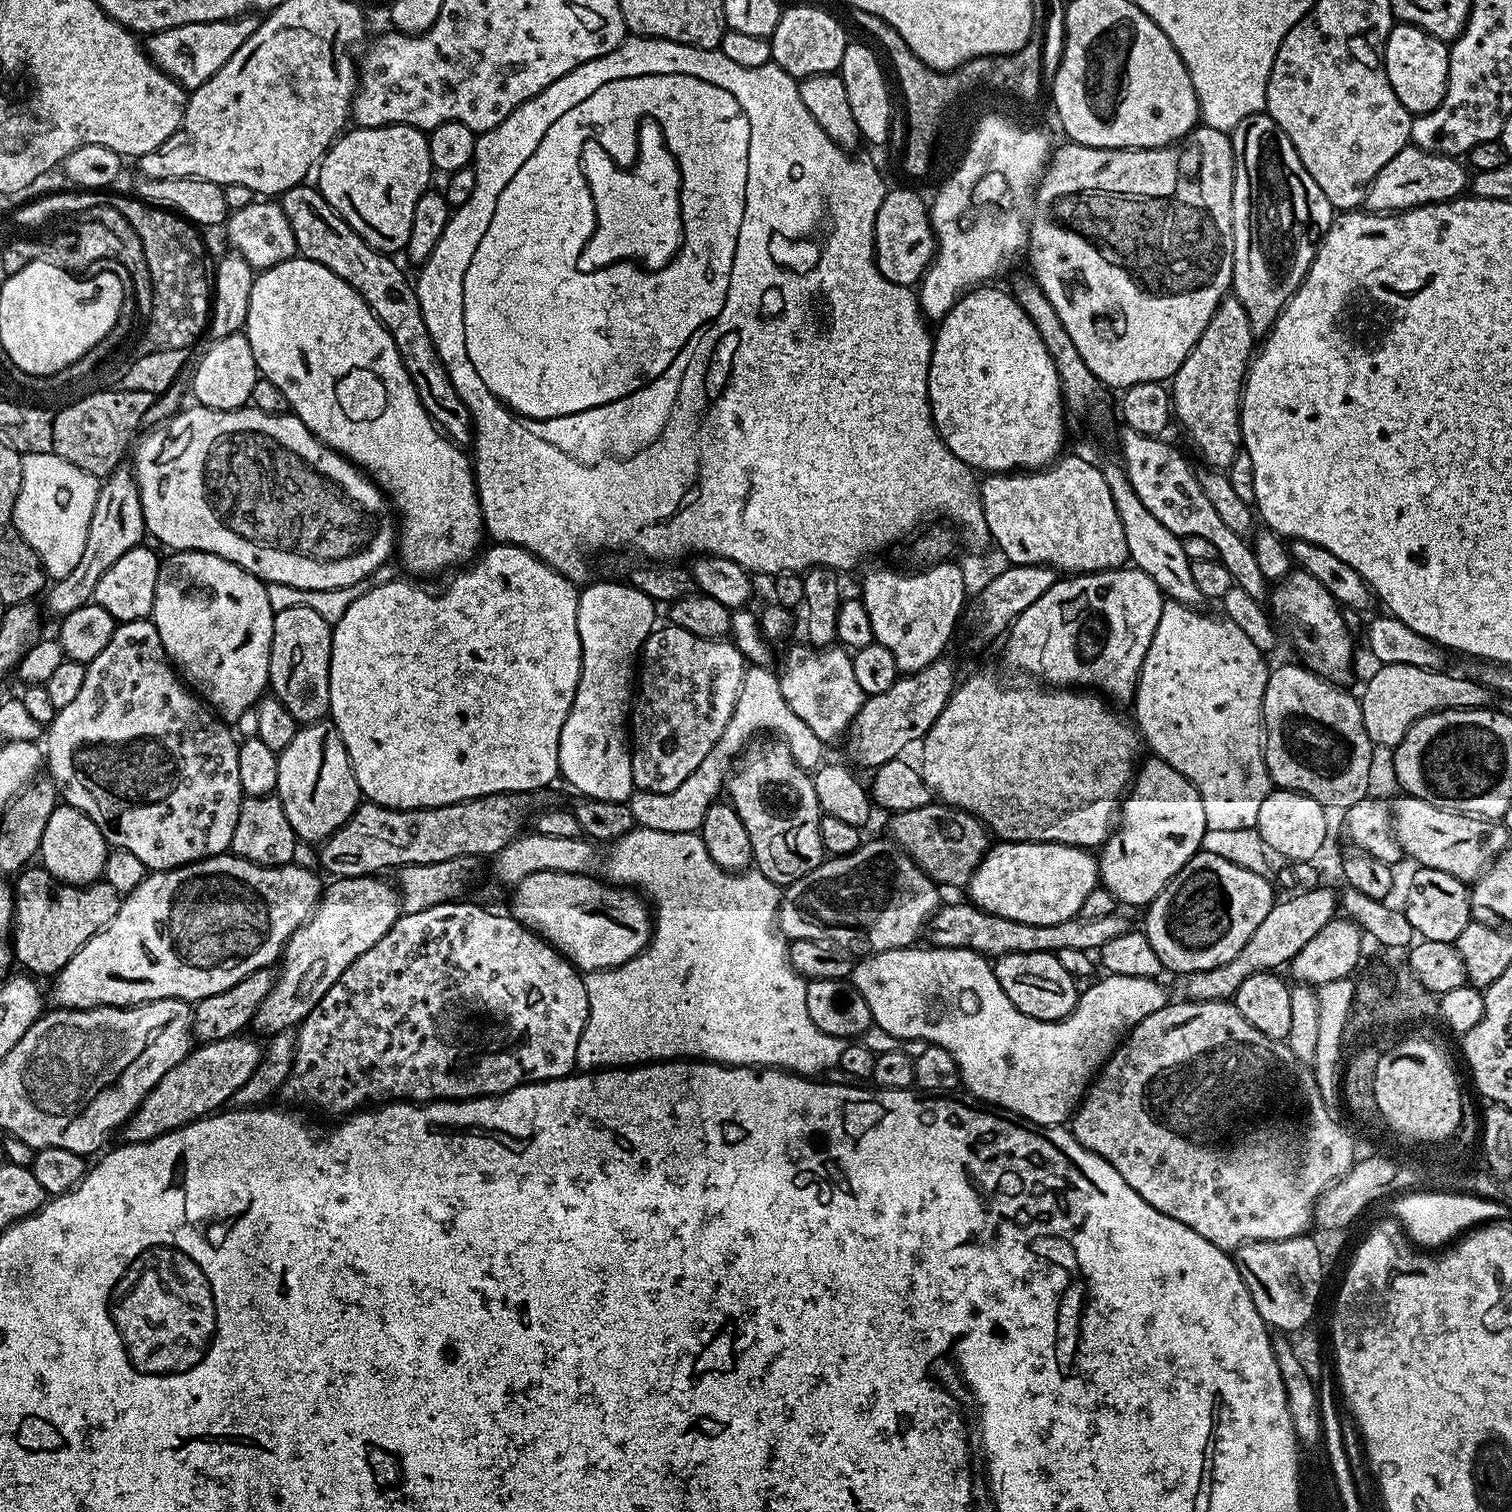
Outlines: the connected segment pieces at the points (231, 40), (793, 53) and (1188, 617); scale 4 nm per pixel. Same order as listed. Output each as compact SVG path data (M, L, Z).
M245 14L234 20L190 22L186 26L174 26L151 33L146 40L146 51L161 72L186 90L191 90L214 78L214 74L218 74L218 70L222 70L222 66L234 58L234 50L238 50L238 46L242 46L242 42L254 34L257 23L255 15Z
M800 4L797 8L785 7L780 14L778 26L773 30L772 41L772 63L776 64L786 74L793 78L803 78L814 74L826 74L827 72L839 73L842 54L846 54L846 46L850 43L850 36L844 33L844 28L828 12L820 8L811 8L808 4Z
M1165 599L1162 606L1162 618L1158 618L1158 630L1154 630L1154 638L1150 642L1150 650L1146 650L1146 658L1140 667L1140 677L1136 679L1136 690L1134 693L1134 705L1136 704L1136 720L1134 719L1135 727L1138 729L1143 743L1152 747L1151 755L1153 757L1162 759L1167 762L1174 770L1178 770L1178 774L1183 776L1193 784L1198 790L1198 794L1202 798L1202 810L1206 810L1206 822L1208 823L1208 830L1246 830L1247 828L1255 828L1258 822L1258 809L1262 806L1262 802L1266 802L1268 793L1273 791L1274 785L1272 779L1268 777L1268 767L1264 761L1264 745L1262 743L1262 713L1264 710L1264 695L1266 694L1266 682L1268 681L1268 674L1270 671L1270 664L1267 664L1265 653L1258 650L1258 646L1254 646L1254 642L1250 642L1250 638L1246 638L1246 634L1242 634L1242 630L1238 630L1238 626L1234 626L1234 622L1230 622L1227 618L1221 618L1219 615L1207 616L1206 613L1200 612L1204 610L1197 610L1195 607L1183 604L1177 600Z

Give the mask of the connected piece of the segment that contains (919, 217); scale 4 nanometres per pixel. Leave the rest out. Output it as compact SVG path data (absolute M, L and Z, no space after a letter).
M908 188L885 191L874 222L874 250L882 278L909 286L919 285L923 280L924 271L936 255L936 236L932 233L929 205L920 201L918 193Z

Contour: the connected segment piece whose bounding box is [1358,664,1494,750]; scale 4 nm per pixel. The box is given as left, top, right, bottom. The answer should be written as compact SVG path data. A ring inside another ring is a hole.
M1379 665L1377 672L1368 680L1364 693L1359 693L1362 722L1366 726L1366 734L1373 745L1380 744L1387 750L1395 749L1402 742L1406 730L1418 718L1431 712L1441 712L1451 708L1486 708L1493 702L1494 693L1491 688L1485 688L1477 680L1467 675L1451 676L1448 670L1435 672L1422 670L1418 666Z

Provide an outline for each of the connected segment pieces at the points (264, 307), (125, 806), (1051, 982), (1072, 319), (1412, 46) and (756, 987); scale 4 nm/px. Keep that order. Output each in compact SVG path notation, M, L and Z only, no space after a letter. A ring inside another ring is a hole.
M293 258L276 264L273 268L265 268L253 279L250 290L250 306L244 323L246 335L250 342L250 350L254 350L254 362L257 373L263 379L274 382L282 394L286 394L286 402L289 409L298 417L304 425L312 431L328 448L333 448L340 456L346 457L351 464L355 464L361 472L367 474L374 481L377 488L384 493L398 517L398 556L400 552L400 564L405 568L407 575L412 578L420 578L420 575L428 576L447 564L464 566L469 563L481 551L486 540L484 527L484 515L480 513L480 499L476 493L476 478L474 464L463 447L453 444L443 432L437 428L436 423L426 414L426 406L418 398L418 390L414 390L414 382L410 382L410 374L406 374L406 366L402 366L402 358L398 354L398 346L394 346L394 338L380 325L378 318L366 306L366 302L358 293L338 274L326 270L313 260Z
M151 619L147 620L126 620L117 623L114 634L110 638L110 642L106 642L106 647L102 649L102 654L98 654L98 658L94 658L86 665L86 678L82 681L82 690L74 697L74 702L70 702L67 706L62 706L57 711L56 716L52 719L51 724L46 728L46 740L48 736L48 748L46 744L46 772L50 777L59 799L65 804L74 806L74 810L82 810L82 814L86 814L86 818L90 818L90 822L94 822L94 826L98 826L98 830L102 830L102 838L106 838L106 842L112 848L121 848L122 850L130 850L130 854L135 854L147 868L154 872L169 872L171 868L180 868L183 864L193 864L195 860L205 860L211 856L223 856L231 849L232 839L234 838L234 826L238 826L238 810L242 793L240 791L240 783L238 782L238 750L240 749L237 737L234 735L233 729L229 727L225 721L221 720L211 708L205 706L189 689L186 687L183 679L178 675L175 668L169 660L166 650L162 646L162 638L158 638L158 630Z
M1015 952L995 957L994 967L1002 990L1006 990L1006 998L1010 998L1010 1002L1014 1002L1014 1006L1022 1010L1022 1014L1039 1020L1060 1020L1076 1009L1077 981L1062 966L1055 954L1050 952L1018 954Z
M1197 126L1184 137L1181 144L1168 144L1164 148L1091 148L1071 142L1053 151L1044 175L1032 197L1028 222L1028 246L1026 260L1032 267L1031 275L1042 289L1050 305L1061 319L1062 326L1070 334L1078 348L1082 361L1090 373L1097 376L1105 388L1123 390L1138 382L1171 381L1173 374L1186 362L1190 350L1202 338L1202 330L1214 318L1218 306L1229 295L1232 286L1232 199L1234 198L1234 170L1236 159L1232 149L1232 137L1222 130Z
M1397 23L1390 30L1384 44L1386 78L1390 78L1390 86L1394 86L1398 102L1402 102L1413 116L1426 114L1442 102L1448 85L1448 50L1449 45L1445 41L1413 24Z
M639 826L627 832L618 842L619 847L624 847L628 852L612 852L604 860L603 875L609 881L619 881L619 876L625 876L633 885L636 884L660 884L664 880L664 908L660 908L656 912L656 925L653 923L650 928L650 939L648 946L635 956L630 962L626 962L617 968L604 968L601 972L589 972L584 976L584 985L586 986L586 998L590 1002L590 1010L588 1011L588 1021L586 1022L586 1030L582 1030L582 1038L578 1038L578 1058L576 1059L577 1069L580 1070L603 1070L606 1068L627 1068L629 1066L639 1066L649 1062L663 1062L666 1060L706 1060L713 1064L726 1064L734 1068L771 1068L773 1066L783 1068L789 1072L796 1073L797 1076L807 1076L809 1078L820 1078L828 1072L831 1068L835 1069L840 1062L840 1055L846 1043L842 1038L838 1038L834 1034L826 1034L822 1030L818 1030L818 1026L814 1026L813 1020L810 1018L810 1010L806 1010L806 990L808 985L804 977L799 976L795 970L792 969L792 963L788 957L788 944L783 936L777 931L778 925L776 922L776 911L780 909L780 897L782 895L781 889L777 885L770 882L770 878L766 878L761 872L755 870L745 870L742 872L727 872L722 870L714 862L714 858L710 858L710 854L706 850L706 846L702 842L699 831L695 832L665 832L663 827L657 826L654 828L641 828Z

